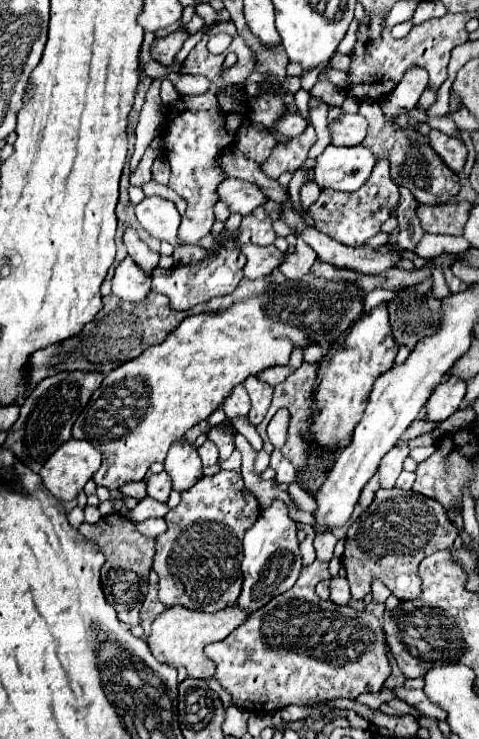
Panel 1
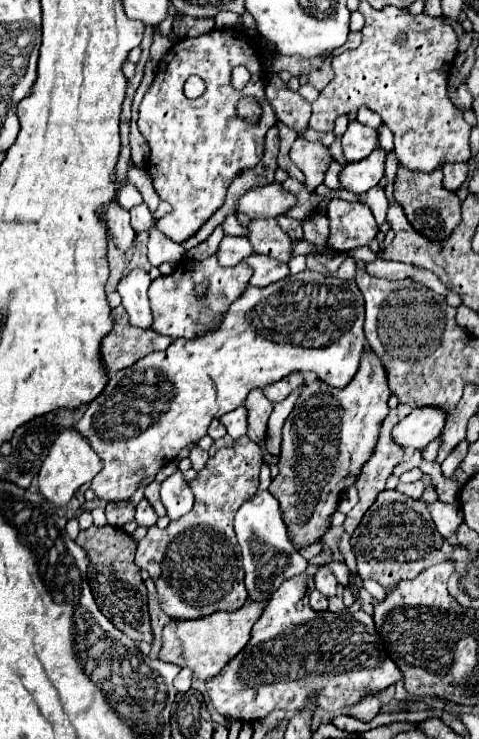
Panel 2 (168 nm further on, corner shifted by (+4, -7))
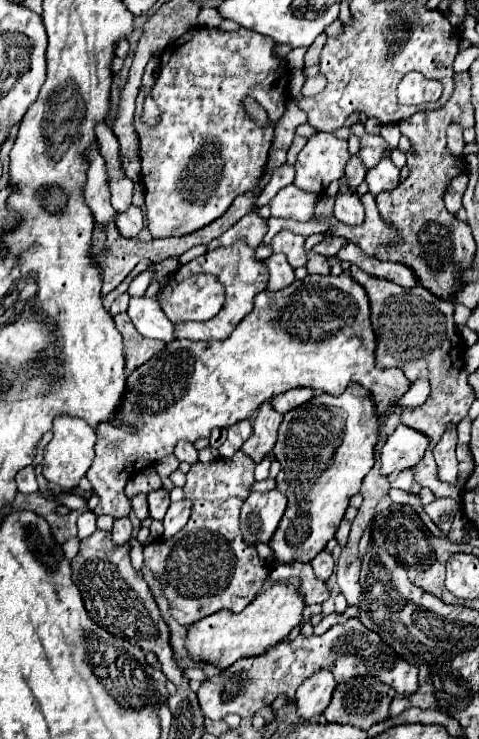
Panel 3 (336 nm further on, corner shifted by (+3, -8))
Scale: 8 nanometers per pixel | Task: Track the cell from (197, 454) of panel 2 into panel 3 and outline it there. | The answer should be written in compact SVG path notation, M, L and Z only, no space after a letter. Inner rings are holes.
M179 442L177 446L175 446L175 456L181 460L181 462L189 462L189 464L197 464L199 462L199 458L197 458L197 450L195 450L195 446L191 444L191 442Z

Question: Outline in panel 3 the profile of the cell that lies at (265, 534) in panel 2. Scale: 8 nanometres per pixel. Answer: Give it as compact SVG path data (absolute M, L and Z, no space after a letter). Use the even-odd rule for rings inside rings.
M277 490L251 492L241 508L243 540L249 546L257 546L259 542L269 544L285 512L285 506L287 498Z

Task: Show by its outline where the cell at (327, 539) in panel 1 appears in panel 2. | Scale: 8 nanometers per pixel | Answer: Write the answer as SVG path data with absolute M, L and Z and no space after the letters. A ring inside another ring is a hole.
M332 561L332 563L328 563L328 567L330 567L330 570L338 579L338 583L343 586L347 586L349 584L348 570L346 565L340 562Z

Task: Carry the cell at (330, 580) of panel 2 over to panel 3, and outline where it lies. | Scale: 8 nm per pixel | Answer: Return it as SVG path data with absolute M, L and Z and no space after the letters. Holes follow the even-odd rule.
M319 552L311 562L309 562L311 566L313 566L313 572L315 572L315 576L319 578L319 580L329 580L331 578L331 574L333 574L333 568L335 568L335 562L333 562L333 558L331 558L331 554L329 552Z

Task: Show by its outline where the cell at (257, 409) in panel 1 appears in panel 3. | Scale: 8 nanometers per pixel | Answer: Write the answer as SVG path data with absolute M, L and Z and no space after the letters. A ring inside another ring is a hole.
M269 402L261 404L261 408L257 408L257 414L253 418L253 436L241 446L241 450L255 462L261 462L267 454L271 454L277 442L277 428L281 420L283 416L275 412Z

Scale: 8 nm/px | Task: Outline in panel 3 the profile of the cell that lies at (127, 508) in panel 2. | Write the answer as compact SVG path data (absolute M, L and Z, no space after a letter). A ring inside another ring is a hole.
M129 516L117 518L113 522L113 542L115 544L125 544L129 540L129 536L131 536L131 530L133 530L133 524L131 524Z

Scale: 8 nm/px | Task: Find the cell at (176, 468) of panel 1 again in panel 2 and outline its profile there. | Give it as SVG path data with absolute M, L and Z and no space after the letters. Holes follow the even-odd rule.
M176 471L172 477L168 477L162 483L162 503L168 511L170 521L180 519L180 515L186 515L194 505L194 495L188 487L188 483L182 479L182 473Z

